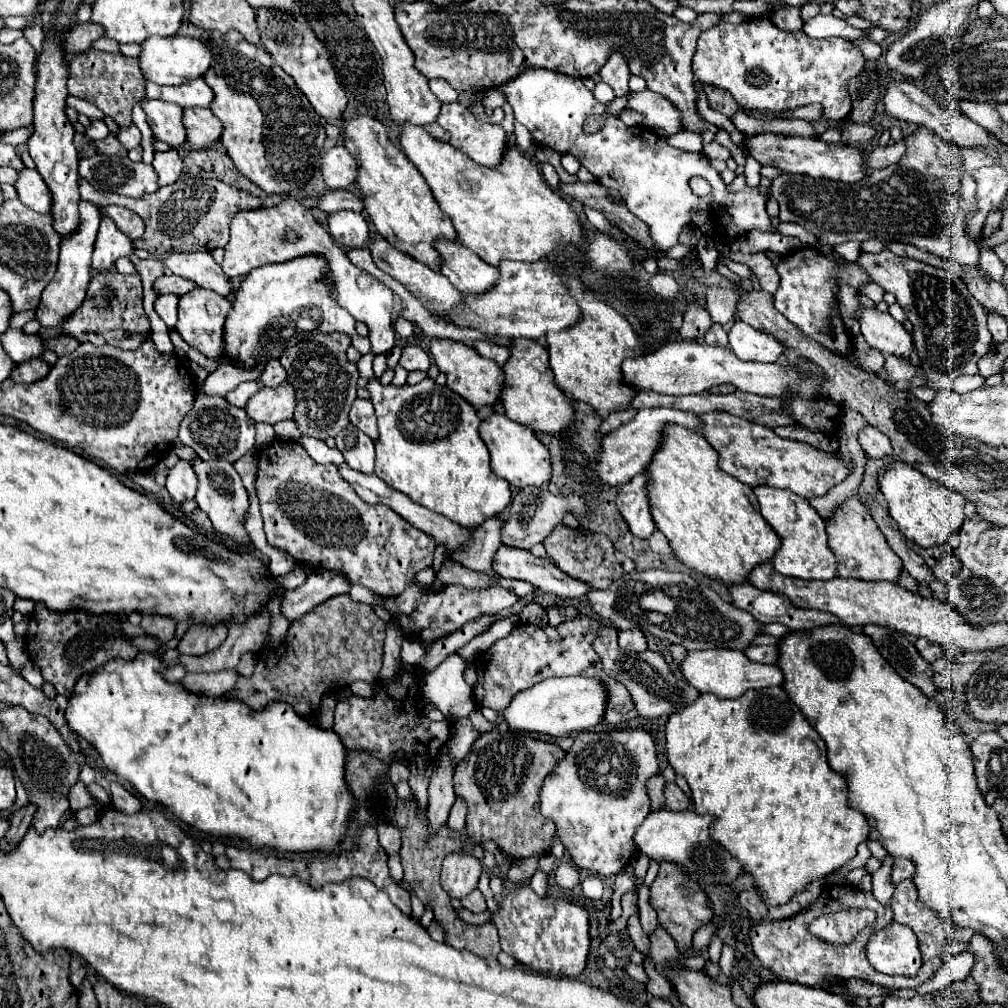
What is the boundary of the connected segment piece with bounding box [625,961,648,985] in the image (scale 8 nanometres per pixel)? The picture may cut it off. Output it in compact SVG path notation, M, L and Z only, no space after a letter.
M628 961L625 965L625 970L633 979L645 985L647 984L648 977L644 971L643 965L636 965L633 964L631 961Z

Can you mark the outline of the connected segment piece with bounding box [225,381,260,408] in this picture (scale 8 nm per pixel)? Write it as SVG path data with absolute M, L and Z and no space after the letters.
M257 381L243 382L239 384L235 390L227 392L225 398L227 398L231 404L235 404L235 406L245 408L245 406L247 406L247 400L257 393L259 389L260 385Z

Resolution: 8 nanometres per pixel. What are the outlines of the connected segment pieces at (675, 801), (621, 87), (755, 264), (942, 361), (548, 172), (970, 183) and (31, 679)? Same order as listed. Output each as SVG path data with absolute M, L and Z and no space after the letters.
M665 784L665 808L667 810L687 810L689 800L677 784Z
M611 52L611 58L607 58L605 66L599 70L603 82L607 82L617 96L625 96L629 94L629 68L627 68L627 60L623 60L621 52Z
M731 252L731 258L737 262L747 264L753 274L757 276L757 282L761 284L763 290L775 292L779 288L779 274L771 260L765 254L741 254L741 252Z
M891 250L877 254L861 252L857 264L871 276L871 282L897 296L897 302L913 324L913 342L919 350L921 366L927 372L927 386L943 390L945 376L977 374L977 360L987 354L993 338L987 330L985 308L969 294L961 278L953 278L943 268L901 258Z
M545 163L542 165L541 170L545 182L547 182L547 184L549 184L553 190L557 190L557 188L559 188L559 176L557 176L557 172L553 170L553 166Z
M963 176L961 179L961 197L964 202L976 202L977 184L971 176Z
M31 660L25 664L25 668L23 668L21 676L23 676L23 678L29 682L29 684L33 684L35 688L41 688L41 686L43 686L43 678L41 678L41 672L37 670L37 666L35 666Z

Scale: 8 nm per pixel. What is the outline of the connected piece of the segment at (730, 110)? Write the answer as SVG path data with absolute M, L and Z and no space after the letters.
M705 86L705 96L707 96L709 108L715 110L715 112L721 112L725 116L733 116L735 112L741 110L727 90L721 90L721 88L715 88L715 86Z

